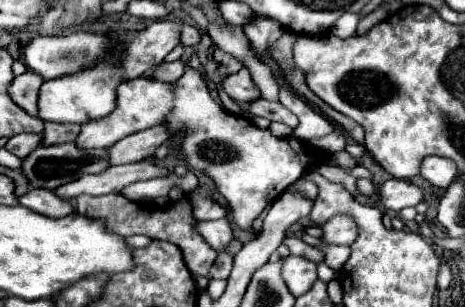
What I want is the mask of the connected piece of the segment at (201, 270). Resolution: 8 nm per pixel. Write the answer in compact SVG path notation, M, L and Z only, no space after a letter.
M80 195L78 197L78 213L80 215L86 215L86 217L92 217L92 219L104 219L106 221L106 227L108 231L114 231L122 237L128 237L128 235L148 235L152 239L162 239L162 241L170 241L174 245L180 247L182 255L184 255L184 263L186 267L190 269L190 273L194 275L204 275L210 279L210 267L216 259L216 251L212 251L204 239L192 229L192 225L196 223L194 215L192 215L192 207L190 203L182 197L180 201L176 201L172 207L168 209L160 209L156 205L140 205L136 201L130 201L126 199L124 195L100 195L100 197L92 197L92 195Z

